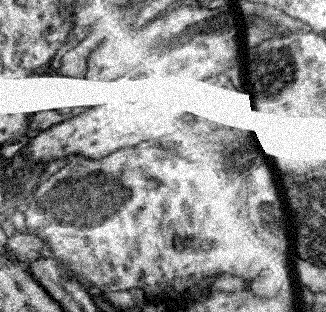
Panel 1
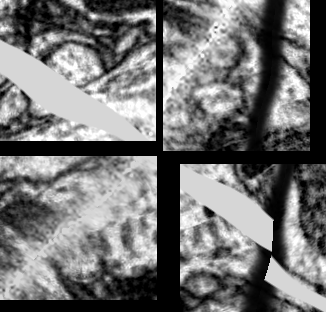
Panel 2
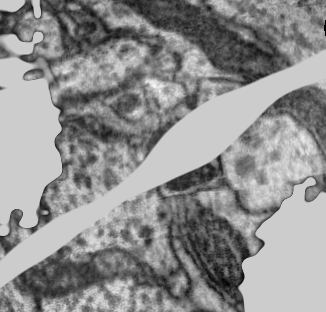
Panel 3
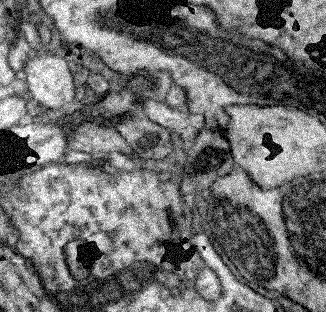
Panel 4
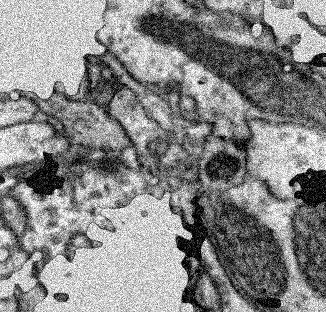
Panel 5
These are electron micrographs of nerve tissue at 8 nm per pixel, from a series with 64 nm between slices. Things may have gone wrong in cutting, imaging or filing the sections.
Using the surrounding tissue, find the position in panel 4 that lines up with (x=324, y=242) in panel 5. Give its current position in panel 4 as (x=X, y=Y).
(x=319, y=226)

